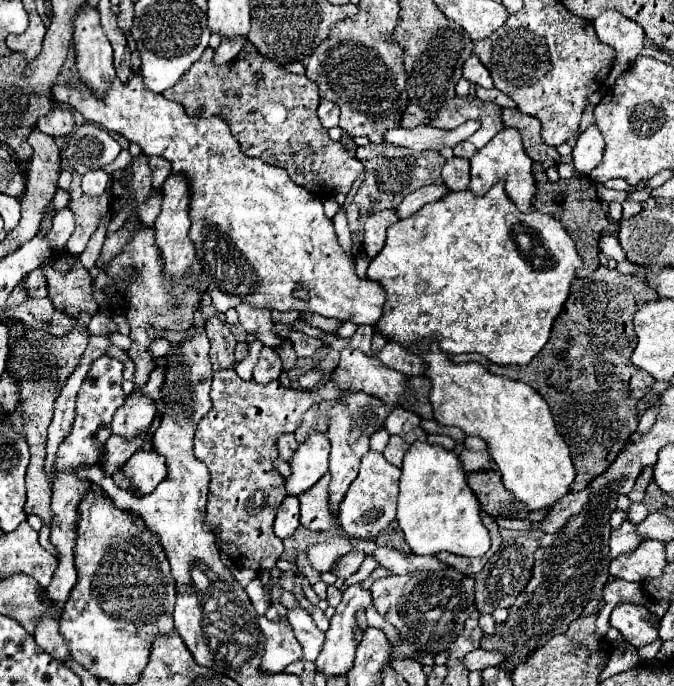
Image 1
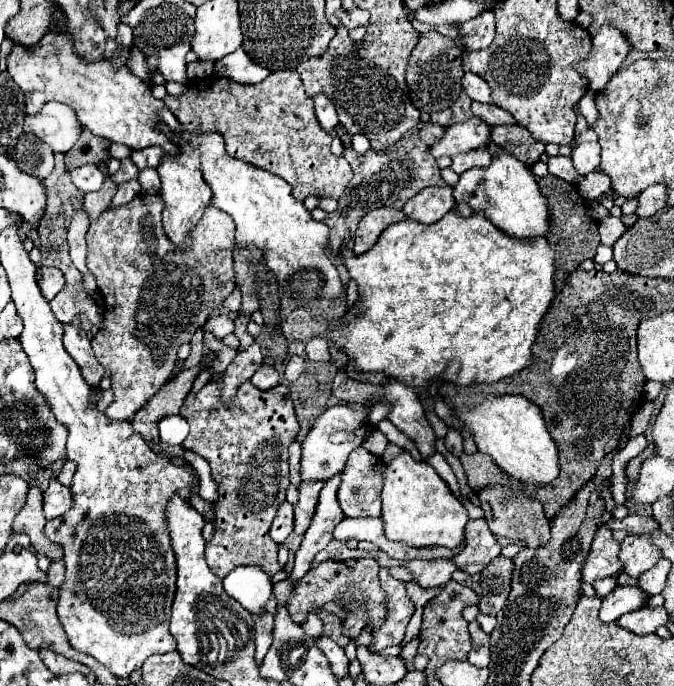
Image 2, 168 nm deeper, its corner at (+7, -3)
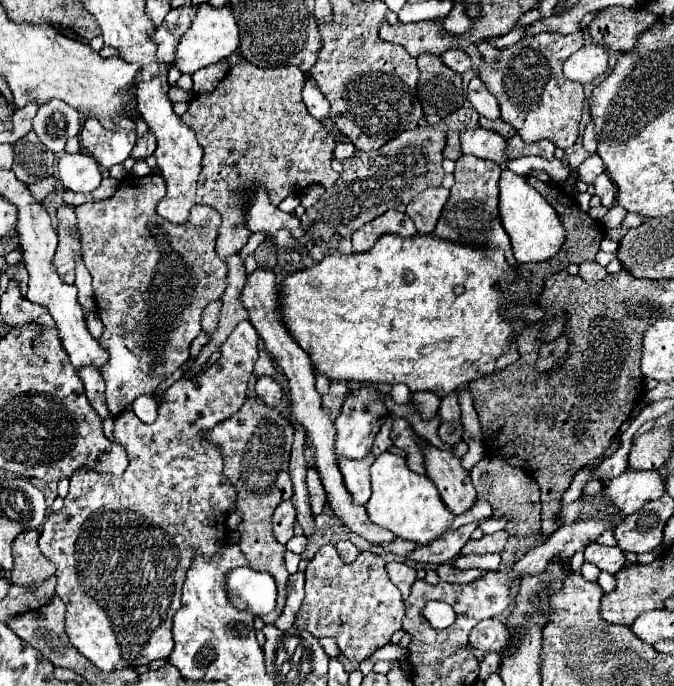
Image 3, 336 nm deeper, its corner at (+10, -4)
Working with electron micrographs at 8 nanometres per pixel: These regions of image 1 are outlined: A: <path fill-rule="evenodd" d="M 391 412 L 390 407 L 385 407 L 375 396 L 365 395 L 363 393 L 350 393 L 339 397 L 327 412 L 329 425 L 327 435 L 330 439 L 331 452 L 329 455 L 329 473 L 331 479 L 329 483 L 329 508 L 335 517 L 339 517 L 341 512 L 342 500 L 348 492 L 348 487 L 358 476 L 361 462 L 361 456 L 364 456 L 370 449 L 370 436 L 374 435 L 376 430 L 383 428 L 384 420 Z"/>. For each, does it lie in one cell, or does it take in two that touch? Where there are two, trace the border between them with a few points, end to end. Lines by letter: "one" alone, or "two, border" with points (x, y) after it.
A: one

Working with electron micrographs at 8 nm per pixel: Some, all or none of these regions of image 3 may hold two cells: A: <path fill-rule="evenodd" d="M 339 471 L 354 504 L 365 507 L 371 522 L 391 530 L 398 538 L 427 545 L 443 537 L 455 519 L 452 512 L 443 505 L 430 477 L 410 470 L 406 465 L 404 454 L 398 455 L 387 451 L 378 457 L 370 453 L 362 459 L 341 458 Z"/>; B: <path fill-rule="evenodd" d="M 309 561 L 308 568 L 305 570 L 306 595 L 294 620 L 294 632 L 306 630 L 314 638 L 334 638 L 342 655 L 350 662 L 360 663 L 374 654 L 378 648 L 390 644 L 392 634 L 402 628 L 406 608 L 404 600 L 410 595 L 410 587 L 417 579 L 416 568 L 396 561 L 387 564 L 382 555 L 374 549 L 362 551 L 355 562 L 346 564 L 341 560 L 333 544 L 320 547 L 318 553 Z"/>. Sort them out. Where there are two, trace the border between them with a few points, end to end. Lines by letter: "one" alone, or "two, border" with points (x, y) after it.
A: two, border (376, 457), (369, 466), (368, 473), (371, 492), (364, 504), (365, 506)
B: two, border (387, 564), (385, 566), (387, 576), (399, 589), (404, 599)

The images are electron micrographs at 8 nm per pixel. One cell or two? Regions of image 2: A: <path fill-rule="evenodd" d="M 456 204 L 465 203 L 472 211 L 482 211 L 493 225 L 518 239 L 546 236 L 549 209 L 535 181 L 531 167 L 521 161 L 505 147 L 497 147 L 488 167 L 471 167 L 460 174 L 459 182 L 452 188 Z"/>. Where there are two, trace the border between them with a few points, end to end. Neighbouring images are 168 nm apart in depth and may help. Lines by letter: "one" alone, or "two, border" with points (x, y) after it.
A: one

